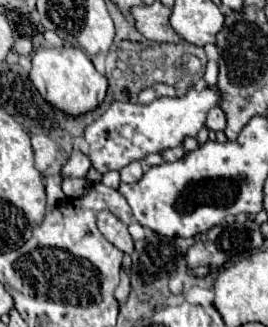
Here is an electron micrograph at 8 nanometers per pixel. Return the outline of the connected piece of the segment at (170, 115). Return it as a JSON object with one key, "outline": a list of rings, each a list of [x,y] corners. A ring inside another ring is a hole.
{"outline":[[[190,87],[184,97],[160,97],[148,105],[128,103],[128,101],[114,101],[104,115],[92,121],[84,137],[90,145],[90,163],[100,173],[120,171],[132,161],[144,159],[150,153],[160,153],[168,147],[178,147],[184,137],[194,137],[206,121],[206,113],[222,101],[222,93],[218,87],[204,87],[196,89]]]}

